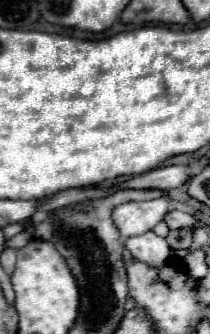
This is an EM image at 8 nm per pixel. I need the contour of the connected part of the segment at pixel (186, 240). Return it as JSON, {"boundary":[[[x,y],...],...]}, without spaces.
{"boundary":[[[180,229],[180,231],[170,231],[166,241],[170,245],[172,251],[178,251],[178,249],[190,249],[192,245],[192,229]]]}

